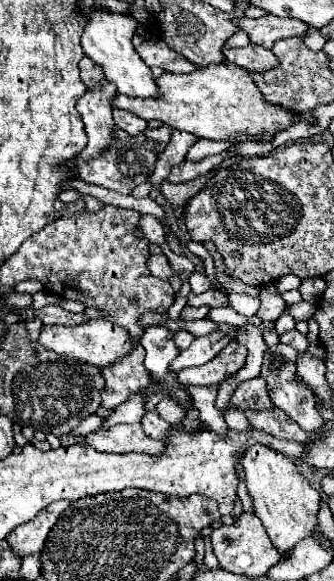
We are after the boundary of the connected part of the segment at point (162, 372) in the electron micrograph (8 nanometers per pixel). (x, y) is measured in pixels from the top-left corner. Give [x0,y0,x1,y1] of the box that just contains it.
[140,325,192,403]

